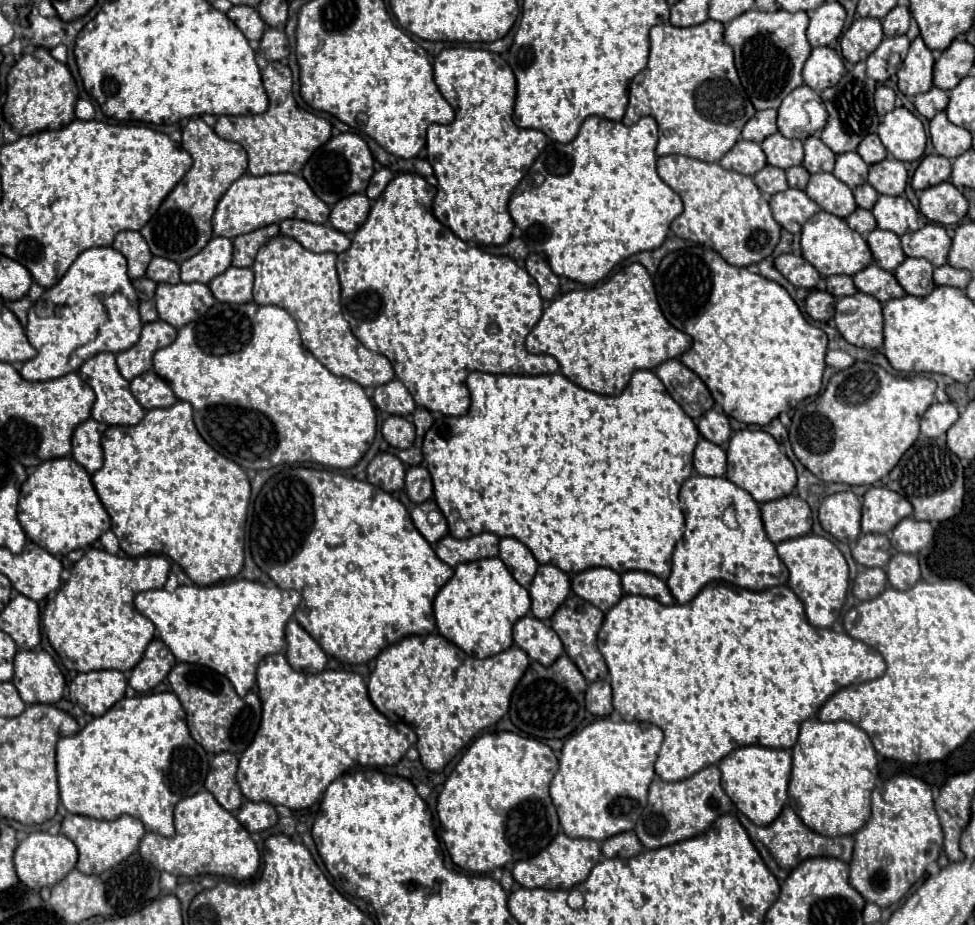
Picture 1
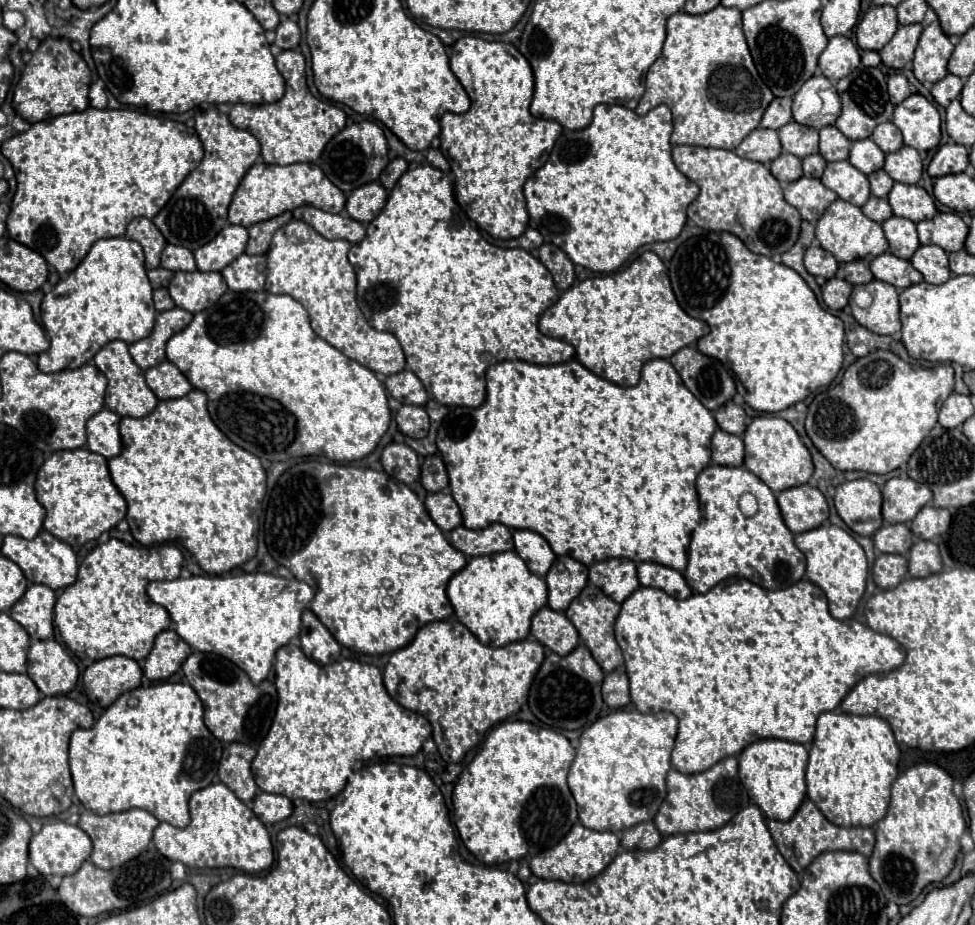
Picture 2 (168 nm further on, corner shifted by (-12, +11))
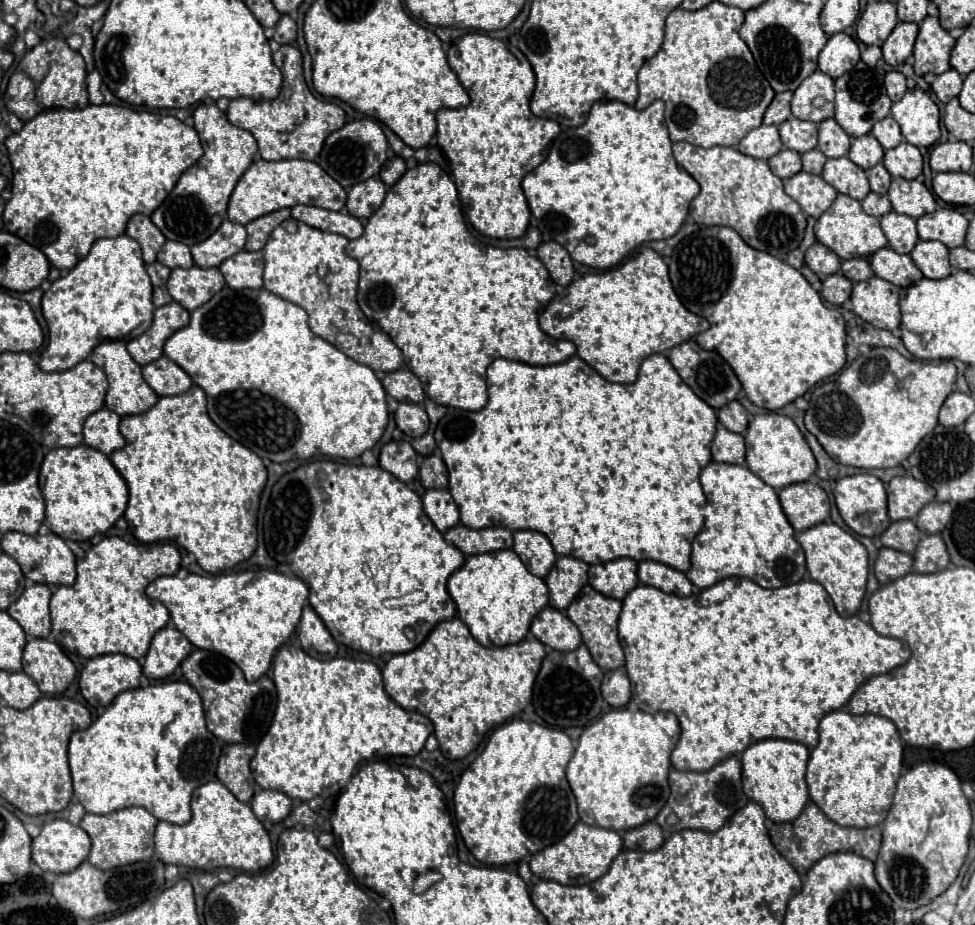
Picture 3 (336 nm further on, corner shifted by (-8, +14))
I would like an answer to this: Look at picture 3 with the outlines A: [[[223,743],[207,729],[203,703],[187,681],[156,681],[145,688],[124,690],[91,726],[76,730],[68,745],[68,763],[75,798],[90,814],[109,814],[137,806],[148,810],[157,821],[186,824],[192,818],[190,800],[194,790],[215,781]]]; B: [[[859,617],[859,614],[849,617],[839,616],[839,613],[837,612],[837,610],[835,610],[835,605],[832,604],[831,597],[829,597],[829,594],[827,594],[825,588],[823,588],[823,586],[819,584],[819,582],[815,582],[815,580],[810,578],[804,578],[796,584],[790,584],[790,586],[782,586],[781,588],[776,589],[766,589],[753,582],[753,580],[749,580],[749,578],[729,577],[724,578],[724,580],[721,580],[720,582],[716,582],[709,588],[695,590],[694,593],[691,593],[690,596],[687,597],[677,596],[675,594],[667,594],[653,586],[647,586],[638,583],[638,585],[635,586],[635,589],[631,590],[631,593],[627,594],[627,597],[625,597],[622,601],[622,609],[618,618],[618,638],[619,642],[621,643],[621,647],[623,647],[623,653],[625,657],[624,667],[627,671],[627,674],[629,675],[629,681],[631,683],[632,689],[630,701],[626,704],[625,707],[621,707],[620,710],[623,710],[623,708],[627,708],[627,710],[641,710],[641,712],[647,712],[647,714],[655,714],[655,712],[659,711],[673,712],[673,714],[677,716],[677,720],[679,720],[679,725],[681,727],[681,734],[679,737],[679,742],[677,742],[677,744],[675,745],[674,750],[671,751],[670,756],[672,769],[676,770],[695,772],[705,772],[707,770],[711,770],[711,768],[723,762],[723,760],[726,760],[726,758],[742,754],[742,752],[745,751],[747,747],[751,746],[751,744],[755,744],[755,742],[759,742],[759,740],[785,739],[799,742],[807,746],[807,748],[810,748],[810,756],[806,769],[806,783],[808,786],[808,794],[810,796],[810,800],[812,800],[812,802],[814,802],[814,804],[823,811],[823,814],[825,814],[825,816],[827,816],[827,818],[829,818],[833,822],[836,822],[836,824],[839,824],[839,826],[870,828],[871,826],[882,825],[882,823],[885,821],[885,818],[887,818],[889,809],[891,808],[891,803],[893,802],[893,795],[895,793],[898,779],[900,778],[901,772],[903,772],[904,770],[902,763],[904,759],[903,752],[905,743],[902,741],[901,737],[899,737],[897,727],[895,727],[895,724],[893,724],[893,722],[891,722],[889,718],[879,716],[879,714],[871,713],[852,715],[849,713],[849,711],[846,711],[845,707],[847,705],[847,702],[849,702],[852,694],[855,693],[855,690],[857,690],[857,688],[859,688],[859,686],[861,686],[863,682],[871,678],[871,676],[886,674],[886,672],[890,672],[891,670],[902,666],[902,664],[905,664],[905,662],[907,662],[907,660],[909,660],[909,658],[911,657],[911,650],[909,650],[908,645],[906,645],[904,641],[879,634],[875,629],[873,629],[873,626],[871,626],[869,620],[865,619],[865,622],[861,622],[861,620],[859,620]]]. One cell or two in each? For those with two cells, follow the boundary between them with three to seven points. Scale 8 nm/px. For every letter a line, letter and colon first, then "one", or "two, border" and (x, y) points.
A: one
B: two, border (844, 708), (829, 711), (818, 722), (817, 742), (812, 749)

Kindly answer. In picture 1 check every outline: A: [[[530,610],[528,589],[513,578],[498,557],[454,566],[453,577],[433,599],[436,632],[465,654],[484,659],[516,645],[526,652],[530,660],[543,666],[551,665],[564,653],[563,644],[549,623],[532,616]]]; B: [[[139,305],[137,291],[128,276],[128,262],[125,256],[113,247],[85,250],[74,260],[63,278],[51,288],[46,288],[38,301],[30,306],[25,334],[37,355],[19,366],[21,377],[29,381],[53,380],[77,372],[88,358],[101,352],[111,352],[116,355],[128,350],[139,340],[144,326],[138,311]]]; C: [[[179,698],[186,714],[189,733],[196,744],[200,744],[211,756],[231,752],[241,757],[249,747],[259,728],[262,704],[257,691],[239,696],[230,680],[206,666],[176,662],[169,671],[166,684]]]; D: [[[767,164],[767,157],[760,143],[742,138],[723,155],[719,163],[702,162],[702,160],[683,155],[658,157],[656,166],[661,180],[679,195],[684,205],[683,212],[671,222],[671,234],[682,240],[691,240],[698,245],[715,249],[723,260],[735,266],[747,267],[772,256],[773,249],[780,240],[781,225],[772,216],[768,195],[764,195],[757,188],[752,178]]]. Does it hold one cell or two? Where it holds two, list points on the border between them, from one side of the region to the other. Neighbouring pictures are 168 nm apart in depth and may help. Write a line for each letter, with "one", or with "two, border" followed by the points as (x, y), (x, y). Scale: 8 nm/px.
A: two, border (529, 613), (523, 615), (512, 626), (511, 634), (514, 644)
B: one
C: one
D: two, border (717, 163), (726, 169), (738, 171), (751, 177)

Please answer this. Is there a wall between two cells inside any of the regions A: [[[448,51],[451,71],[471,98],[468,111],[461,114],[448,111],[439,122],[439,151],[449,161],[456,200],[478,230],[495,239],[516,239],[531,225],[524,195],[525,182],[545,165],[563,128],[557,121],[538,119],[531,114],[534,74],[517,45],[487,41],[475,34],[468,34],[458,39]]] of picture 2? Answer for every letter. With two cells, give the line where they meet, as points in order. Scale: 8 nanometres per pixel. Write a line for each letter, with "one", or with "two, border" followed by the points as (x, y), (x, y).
A: one

